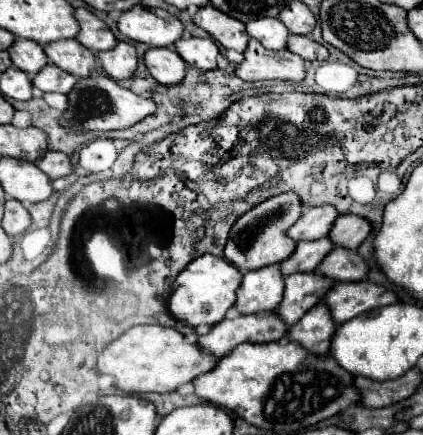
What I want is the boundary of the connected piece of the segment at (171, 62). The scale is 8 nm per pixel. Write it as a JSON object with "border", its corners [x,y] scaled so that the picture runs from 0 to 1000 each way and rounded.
{"border":[[[350,113],[340,126],[340,149],[350,168],[378,195],[421,195],[440,172],[440,145],[411,113]]]}

